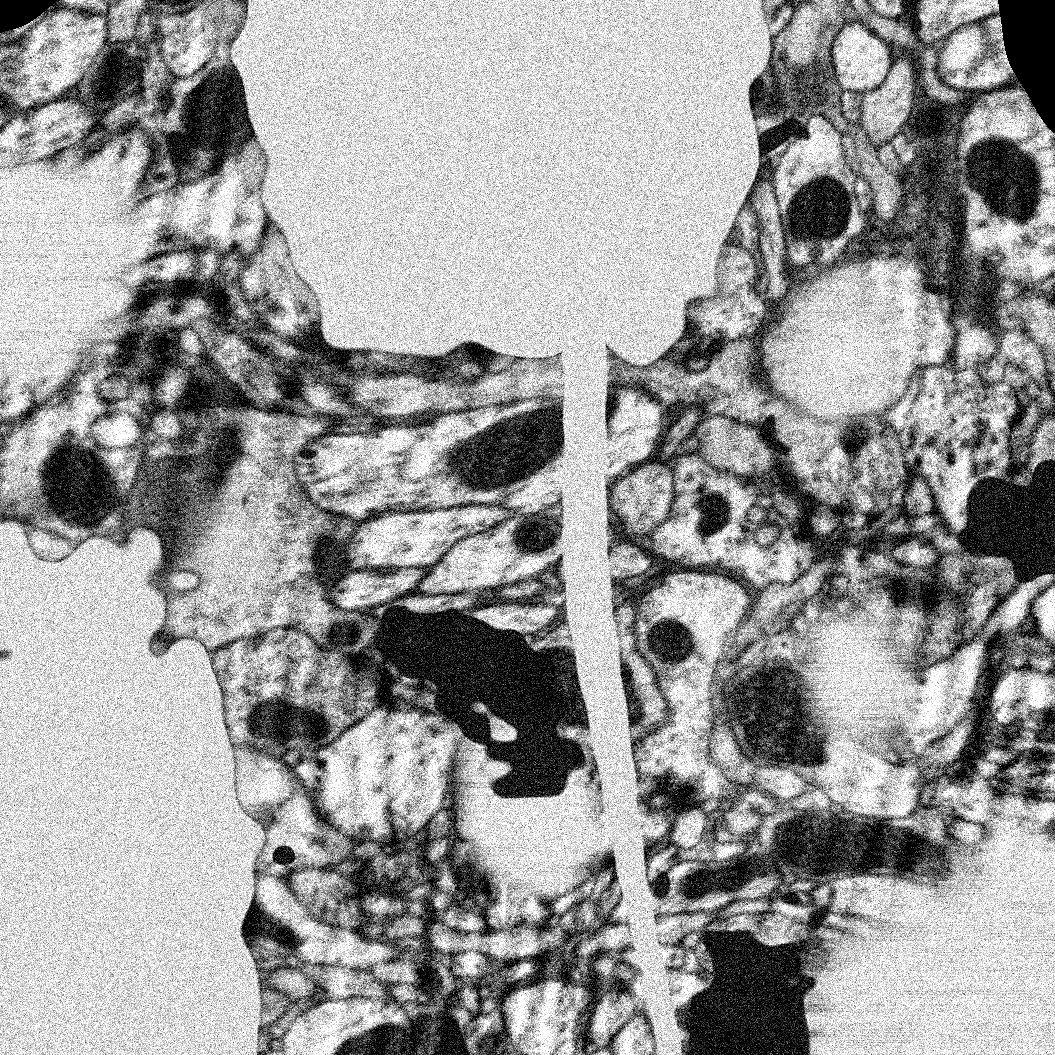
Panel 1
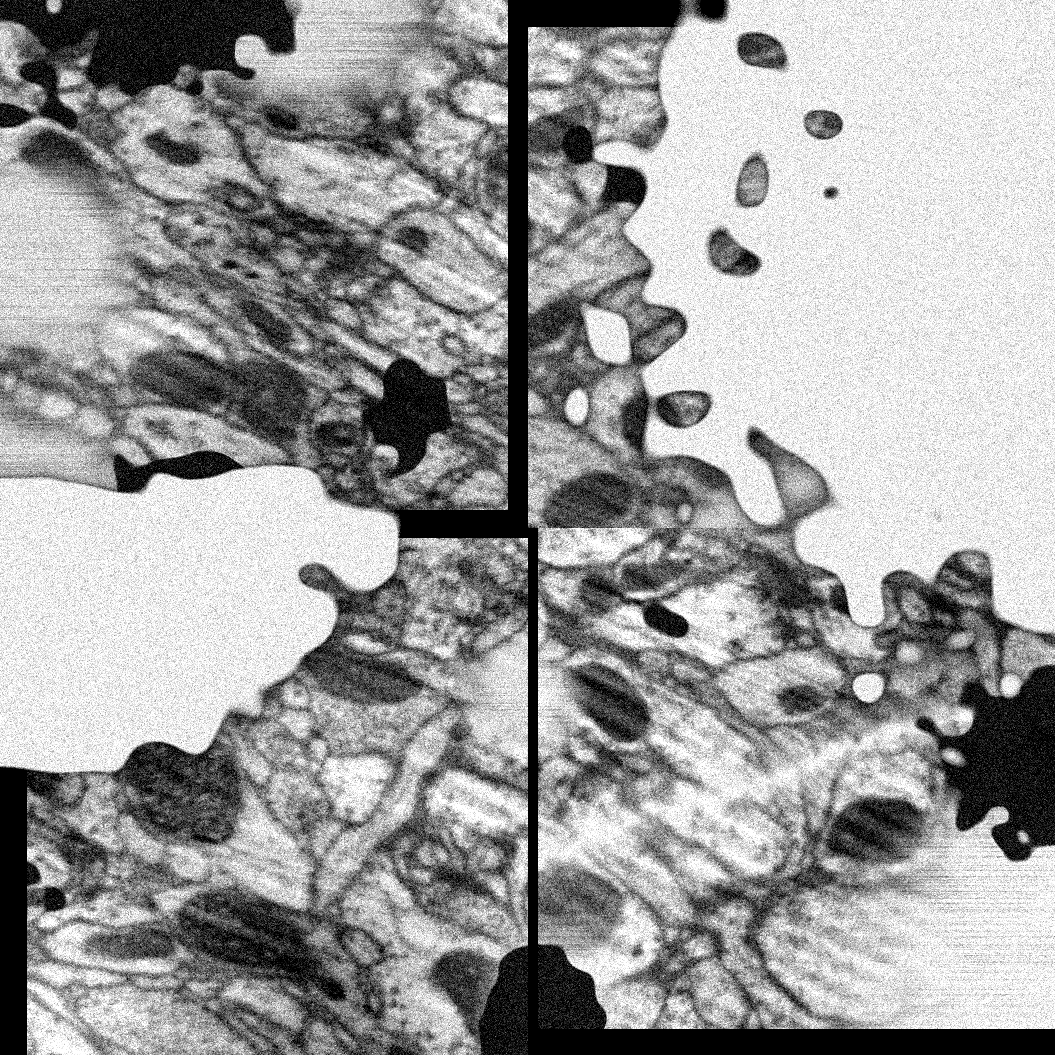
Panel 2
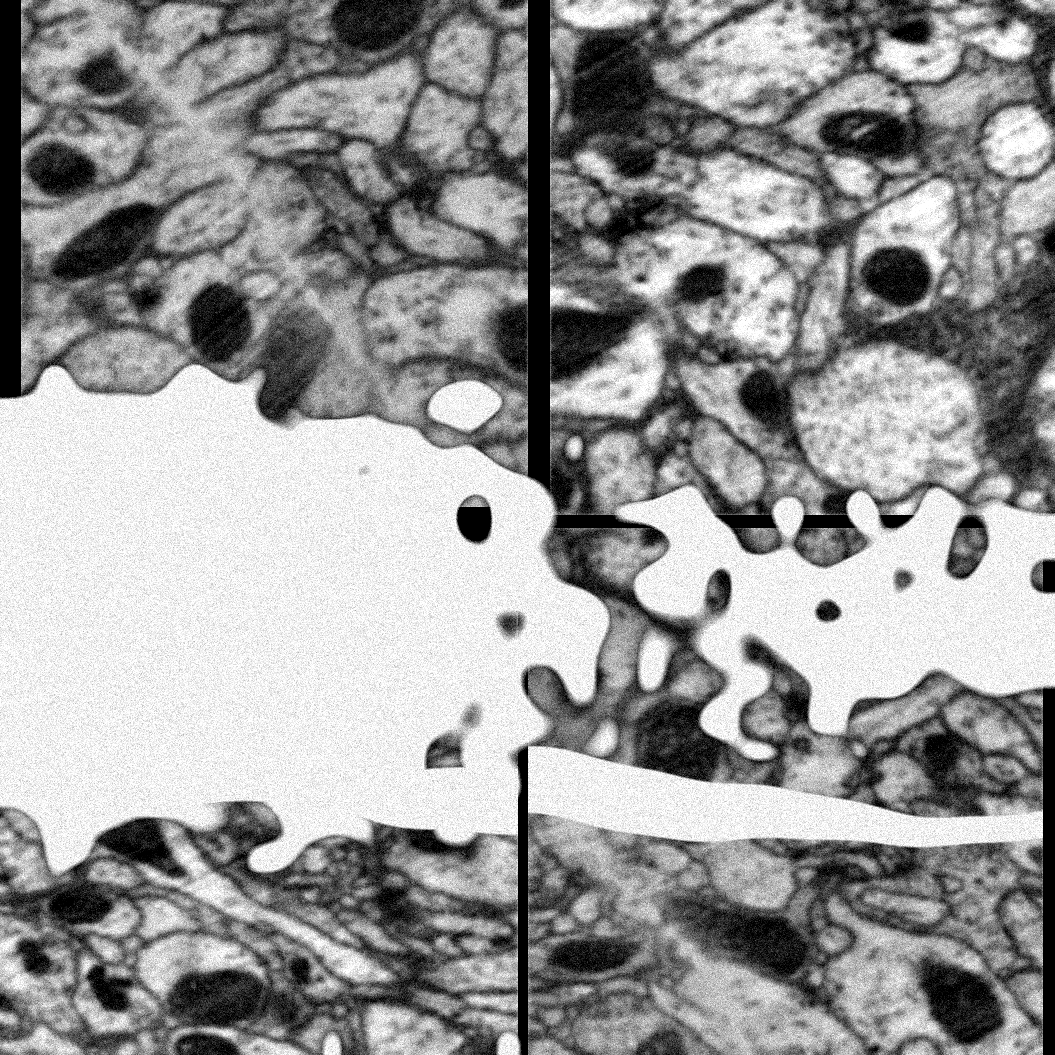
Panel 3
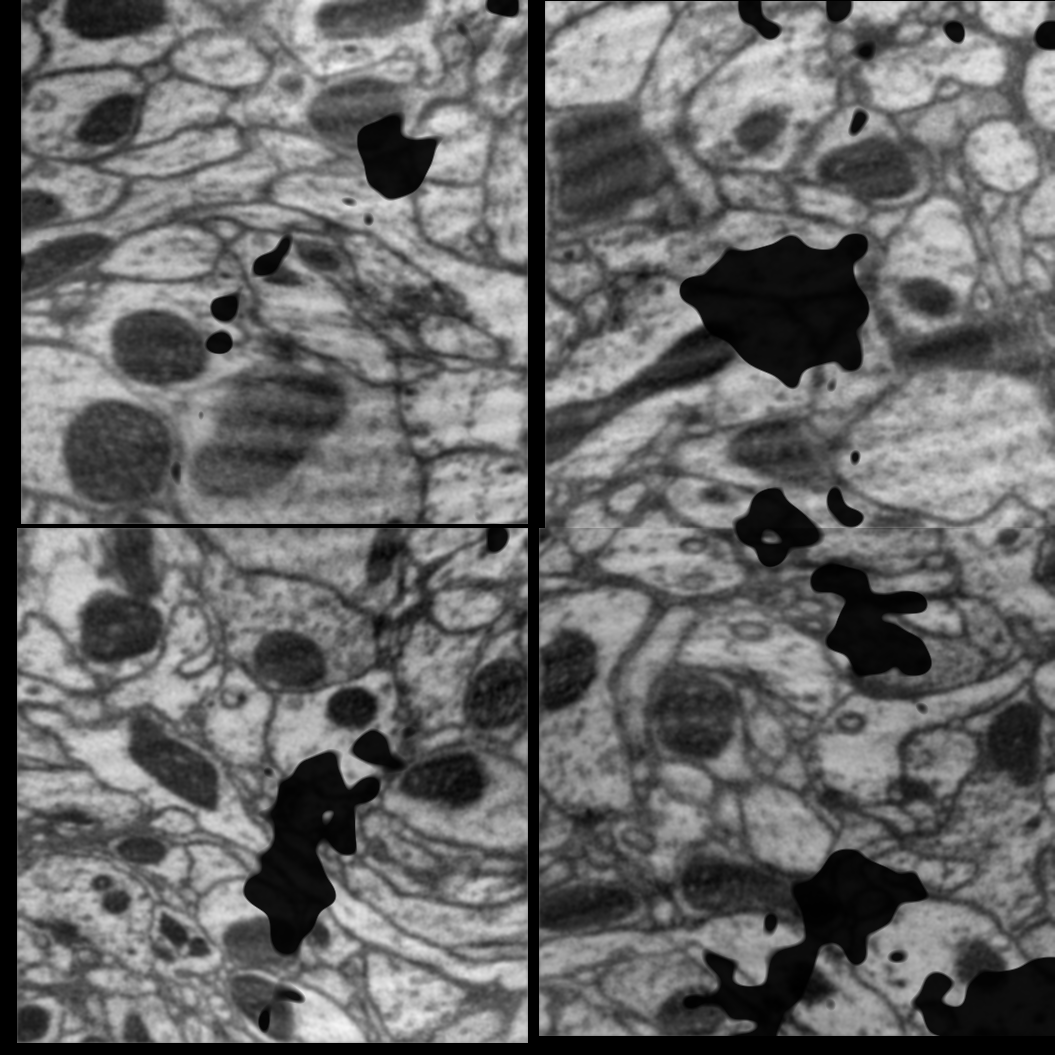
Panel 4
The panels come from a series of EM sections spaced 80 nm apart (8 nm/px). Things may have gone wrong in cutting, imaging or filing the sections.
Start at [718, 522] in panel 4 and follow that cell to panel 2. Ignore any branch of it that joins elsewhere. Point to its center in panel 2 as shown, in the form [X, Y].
[718, 998]

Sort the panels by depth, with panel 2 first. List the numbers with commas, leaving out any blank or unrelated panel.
2, 1, 3, 4

